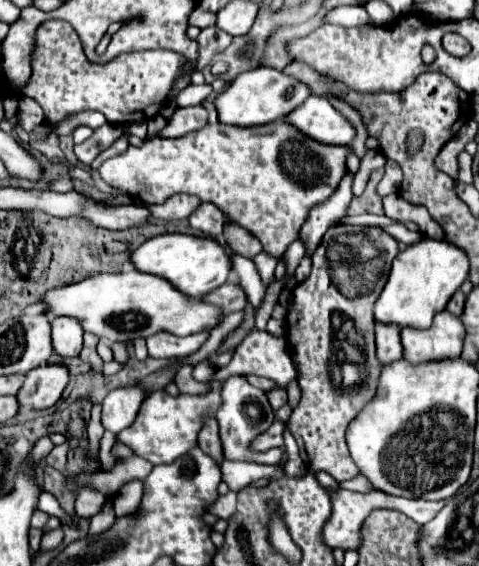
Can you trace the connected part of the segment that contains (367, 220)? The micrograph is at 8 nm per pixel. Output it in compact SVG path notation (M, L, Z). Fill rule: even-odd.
M362 214L360 216L346 216L338 225L361 225L361 226L387 226L397 223L385 215Z

